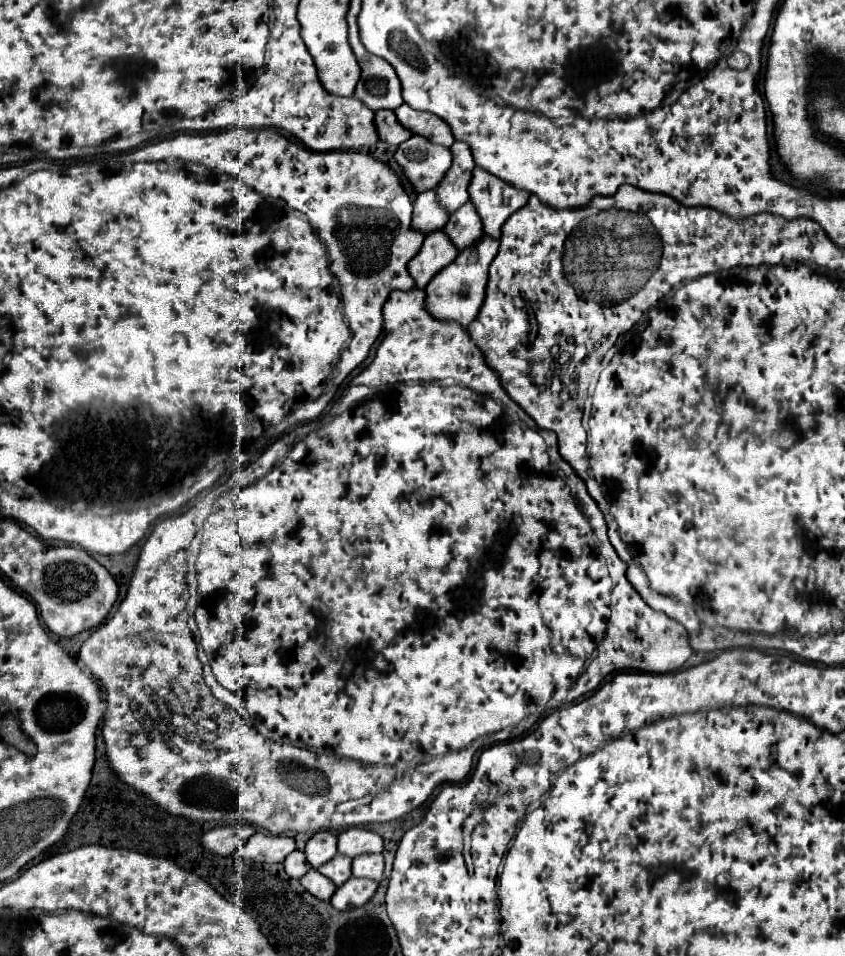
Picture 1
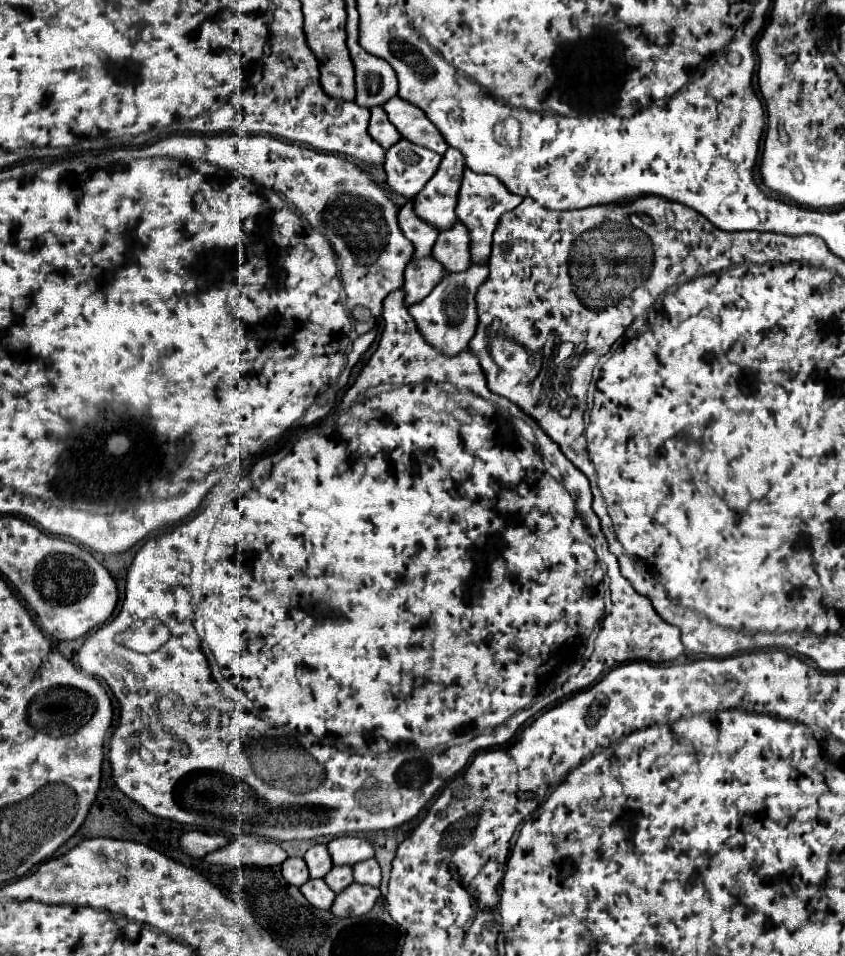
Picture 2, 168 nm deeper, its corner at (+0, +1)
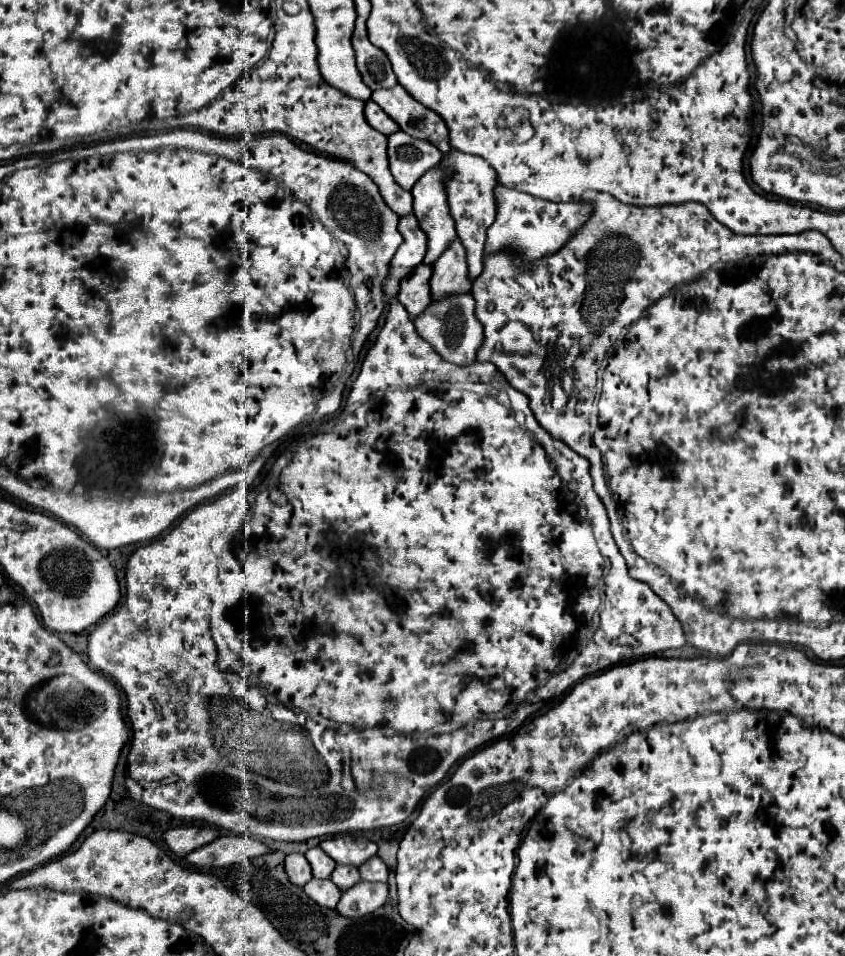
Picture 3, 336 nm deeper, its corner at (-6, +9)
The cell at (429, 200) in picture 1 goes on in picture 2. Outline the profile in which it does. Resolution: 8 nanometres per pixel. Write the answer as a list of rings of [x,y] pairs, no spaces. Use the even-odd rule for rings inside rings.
[[[409,201],[405,207],[399,209],[399,229],[401,233],[413,243],[415,247],[415,253],[413,253],[413,259],[421,259],[421,257],[427,257],[435,239],[437,239],[437,231],[433,231],[431,225],[423,223],[415,213],[413,213],[413,203]]]

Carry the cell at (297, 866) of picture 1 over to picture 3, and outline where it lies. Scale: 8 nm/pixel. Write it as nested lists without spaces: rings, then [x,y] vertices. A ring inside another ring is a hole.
[[[291,853],[285,857],[285,871],[289,875],[289,881],[303,887],[313,875],[311,867],[307,863],[307,857],[303,853]]]

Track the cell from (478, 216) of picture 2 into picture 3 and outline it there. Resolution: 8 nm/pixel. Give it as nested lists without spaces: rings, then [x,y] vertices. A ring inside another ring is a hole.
[[[457,149],[443,155],[441,165],[449,169],[447,179],[447,193],[449,193],[449,209],[457,223],[457,235],[463,241],[467,249],[467,263],[469,263],[469,275],[471,279],[479,277],[483,271],[483,255],[485,255],[485,239],[487,229],[495,221],[497,209],[495,209],[495,187],[499,185],[499,179],[495,175],[495,169],[489,167],[483,159],[475,155],[465,155]]]

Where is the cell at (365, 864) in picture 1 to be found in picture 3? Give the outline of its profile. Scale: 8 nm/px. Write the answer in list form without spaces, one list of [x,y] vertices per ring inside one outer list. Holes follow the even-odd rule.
[[[377,855],[367,859],[367,863],[363,863],[359,867],[359,872],[361,876],[360,881],[383,881],[383,883],[387,883],[387,875],[389,875],[387,865]]]

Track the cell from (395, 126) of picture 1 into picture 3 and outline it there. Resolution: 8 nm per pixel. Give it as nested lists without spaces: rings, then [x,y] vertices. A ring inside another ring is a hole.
[[[373,101],[365,103],[365,117],[367,117],[367,123],[383,135],[391,135],[399,129],[399,125],[393,119],[389,119],[389,115],[383,115],[383,109]]]

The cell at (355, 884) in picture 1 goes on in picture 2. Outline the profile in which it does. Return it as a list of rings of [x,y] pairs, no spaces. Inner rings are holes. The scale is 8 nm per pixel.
[[[351,883],[345,891],[341,891],[335,897],[331,913],[335,917],[359,917],[359,915],[365,915],[365,913],[369,913],[373,909],[379,895],[381,893],[375,887]]]

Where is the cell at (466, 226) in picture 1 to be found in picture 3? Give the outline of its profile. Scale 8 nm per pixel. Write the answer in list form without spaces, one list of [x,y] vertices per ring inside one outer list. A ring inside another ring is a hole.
[[[457,237],[433,265],[431,295],[433,299],[443,299],[445,295],[467,293],[467,291],[471,291],[471,279],[467,271],[467,253],[461,239]]]

